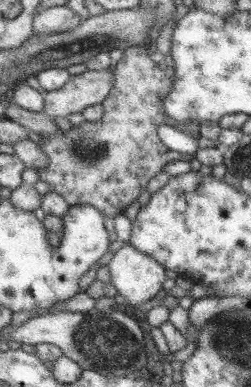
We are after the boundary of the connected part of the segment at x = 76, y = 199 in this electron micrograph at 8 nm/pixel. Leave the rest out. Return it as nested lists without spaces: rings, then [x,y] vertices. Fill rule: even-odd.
[[[144,45],[124,49],[120,59],[113,62],[110,69],[113,83],[109,93],[100,103],[103,112],[99,120],[73,125],[65,132],[58,130],[55,135],[41,135],[39,147],[47,156],[48,164],[35,170],[39,179],[48,183],[50,189],[61,195],[70,206],[87,204],[98,209],[102,215],[112,218],[123,213],[127,204],[137,199],[149,179],[159,173],[165,163],[176,159],[189,162],[194,158],[194,154],[177,153],[167,149],[159,141],[157,126],[170,125],[197,138],[198,123],[193,120],[177,121],[165,113],[162,100],[172,90],[172,78],[167,77],[168,71],[161,71],[149,58]]]

